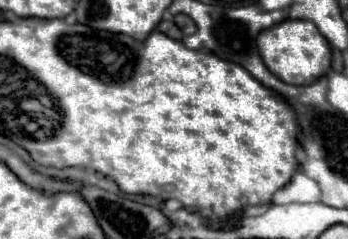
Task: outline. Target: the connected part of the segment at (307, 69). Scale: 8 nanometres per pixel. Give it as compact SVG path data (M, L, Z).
M283 21L273 25L271 29L259 35L259 53L269 67L281 81L291 85L311 85L323 75L329 73L331 67L331 47L329 41L311 25L311 21Z

